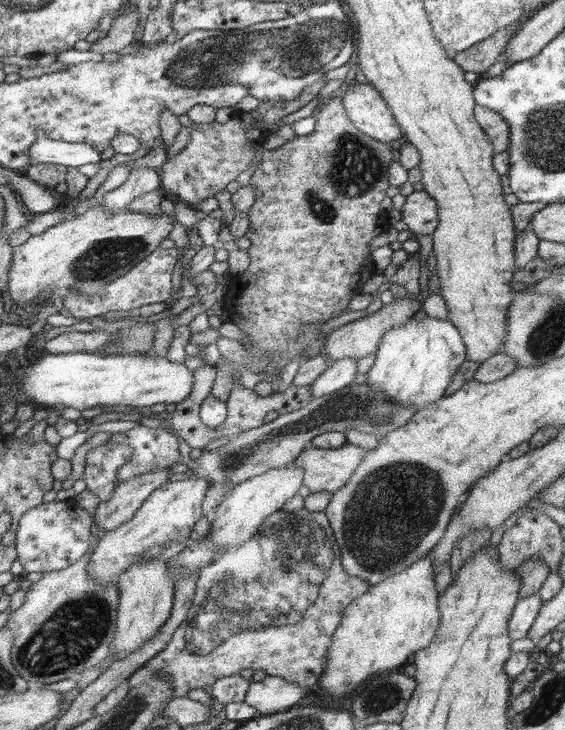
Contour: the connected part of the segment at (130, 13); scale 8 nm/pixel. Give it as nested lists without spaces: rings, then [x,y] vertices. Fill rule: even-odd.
[[[132,8],[118,15],[110,27],[106,37],[98,39],[91,44],[90,50],[94,54],[106,54],[106,52],[120,52],[132,42],[138,26],[137,8]]]

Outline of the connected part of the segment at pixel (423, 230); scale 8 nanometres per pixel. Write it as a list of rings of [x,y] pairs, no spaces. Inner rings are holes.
[[[413,191],[401,209],[403,221],[414,234],[432,234],[439,226],[438,203],[424,191]]]

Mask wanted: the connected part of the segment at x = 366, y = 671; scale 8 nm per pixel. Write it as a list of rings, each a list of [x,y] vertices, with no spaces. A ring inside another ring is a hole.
[[[432,552],[424,555],[415,564],[406,570],[384,581],[372,586],[366,594],[348,606],[348,618],[344,618],[344,626],[336,631],[336,642],[331,644],[327,652],[327,664],[319,678],[318,686],[320,692],[332,700],[344,698],[353,690],[356,690],[366,678],[373,674],[402,669],[402,664],[408,662],[408,658],[417,650],[422,650],[431,645],[435,632],[439,627],[440,611],[438,610],[438,599],[440,594],[434,585],[435,566],[432,564]]]

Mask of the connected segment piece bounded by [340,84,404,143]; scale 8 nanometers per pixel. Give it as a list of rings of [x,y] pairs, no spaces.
[[[356,84],[341,94],[343,105],[355,126],[364,135],[389,143],[404,140],[402,128],[383,95],[370,84]]]

